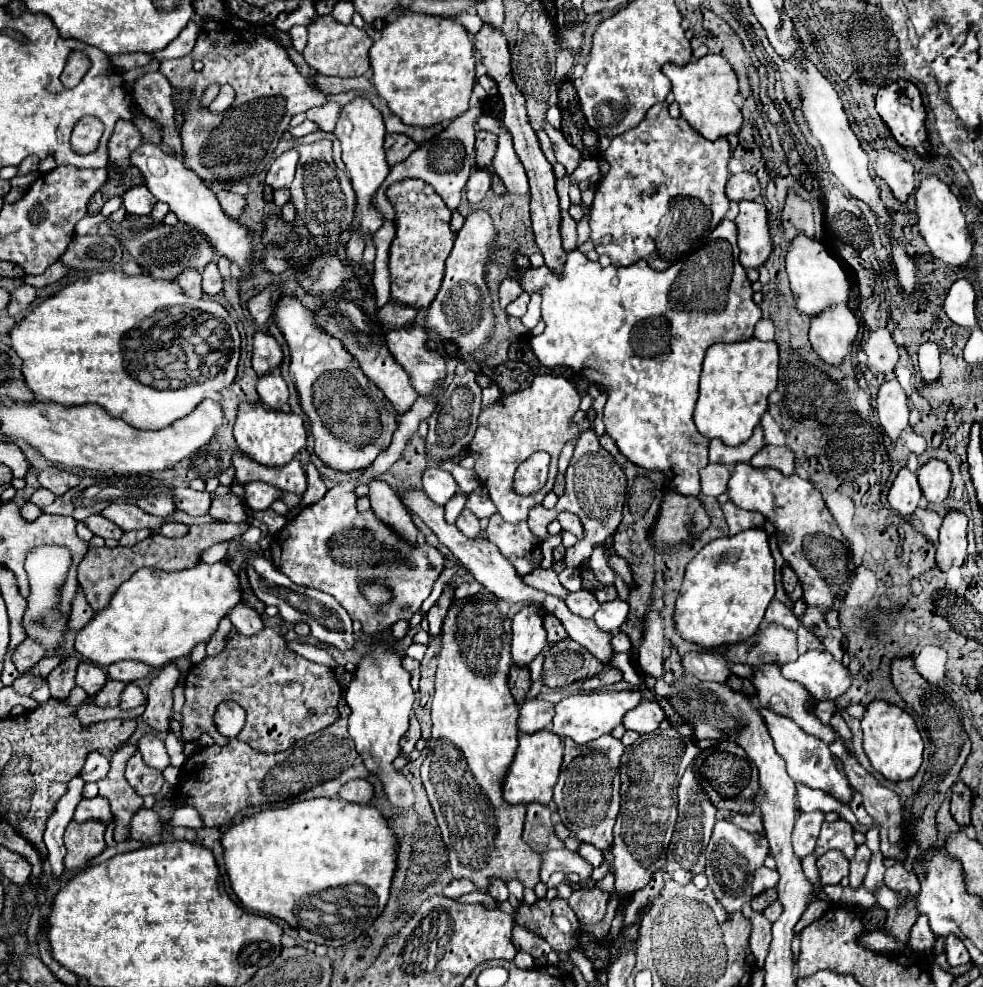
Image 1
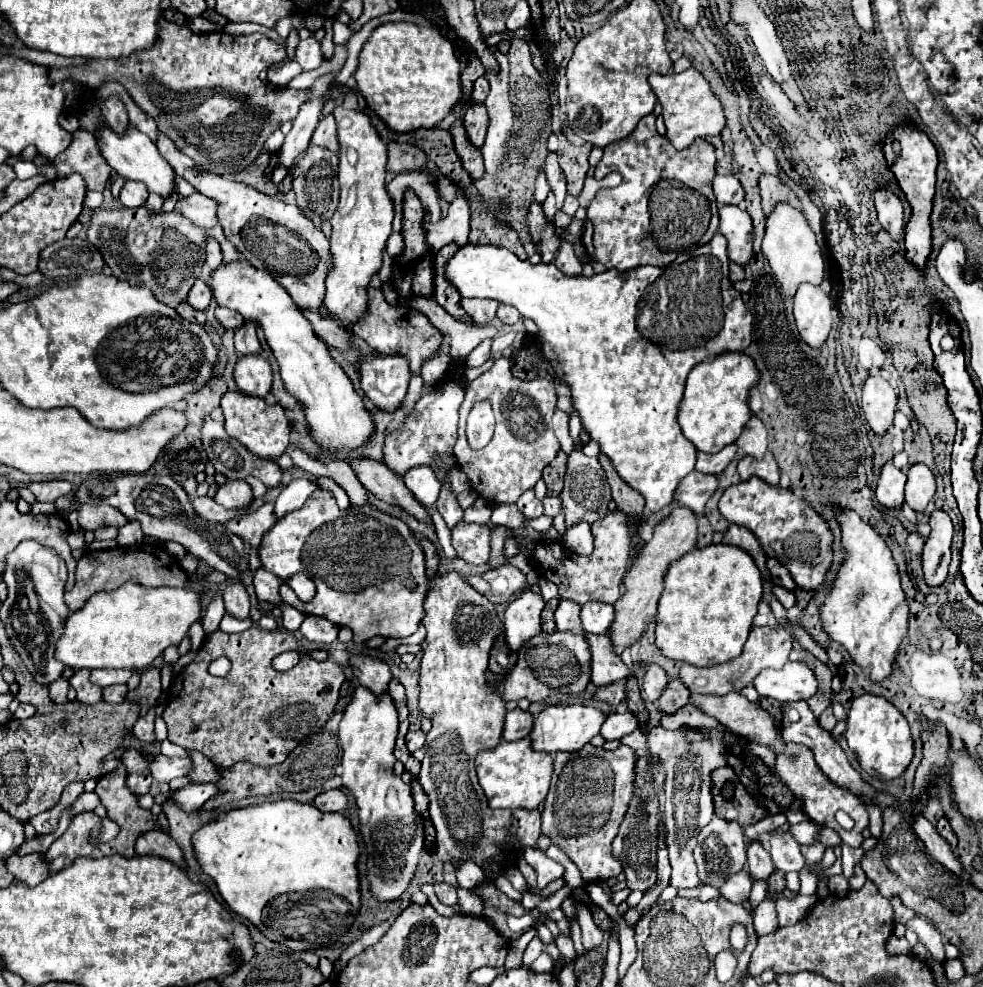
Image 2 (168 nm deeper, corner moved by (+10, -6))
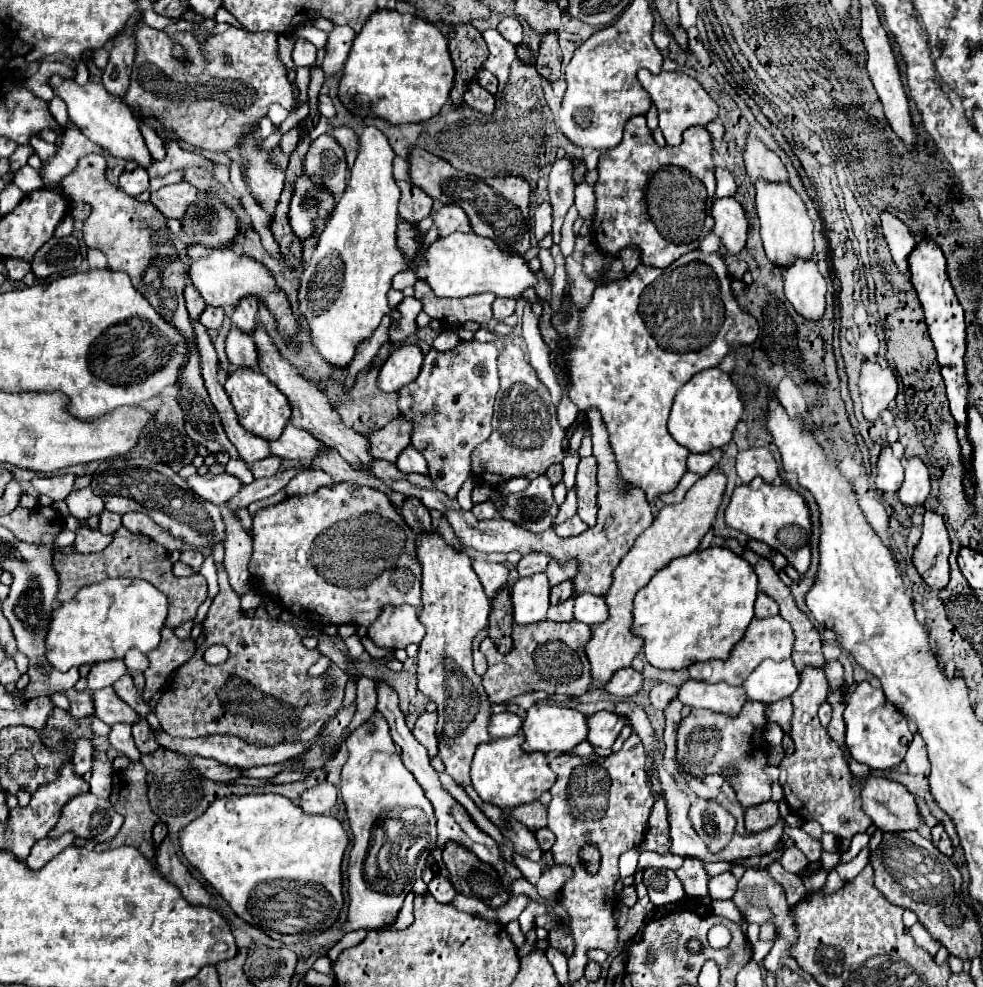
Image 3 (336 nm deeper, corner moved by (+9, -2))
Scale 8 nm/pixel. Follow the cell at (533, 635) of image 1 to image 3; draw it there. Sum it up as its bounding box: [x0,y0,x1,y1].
[512,573,550,625]

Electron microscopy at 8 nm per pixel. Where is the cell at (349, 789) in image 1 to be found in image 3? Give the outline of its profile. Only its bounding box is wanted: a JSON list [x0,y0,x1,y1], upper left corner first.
[300,783,338,815]

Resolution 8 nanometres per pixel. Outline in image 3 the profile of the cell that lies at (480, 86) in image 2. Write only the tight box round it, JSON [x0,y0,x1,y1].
[478,69,498,95]

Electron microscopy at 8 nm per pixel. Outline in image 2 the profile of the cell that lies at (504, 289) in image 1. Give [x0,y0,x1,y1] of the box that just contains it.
[461,299,499,325]

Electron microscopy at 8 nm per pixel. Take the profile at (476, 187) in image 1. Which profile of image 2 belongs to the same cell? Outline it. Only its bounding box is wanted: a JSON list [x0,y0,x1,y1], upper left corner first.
[425,197,469,251]

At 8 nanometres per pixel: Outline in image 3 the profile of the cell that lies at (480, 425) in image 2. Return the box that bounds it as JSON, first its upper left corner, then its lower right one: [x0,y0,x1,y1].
[398,343,498,497]

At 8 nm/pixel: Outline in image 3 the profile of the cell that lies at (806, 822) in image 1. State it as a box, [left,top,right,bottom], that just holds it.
[780,845,810,873]

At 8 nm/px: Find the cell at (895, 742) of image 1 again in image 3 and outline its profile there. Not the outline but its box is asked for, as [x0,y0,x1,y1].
[844,681,912,769]

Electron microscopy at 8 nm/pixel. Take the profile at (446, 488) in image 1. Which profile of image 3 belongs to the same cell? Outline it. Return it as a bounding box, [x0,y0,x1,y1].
[396,445,428,475]

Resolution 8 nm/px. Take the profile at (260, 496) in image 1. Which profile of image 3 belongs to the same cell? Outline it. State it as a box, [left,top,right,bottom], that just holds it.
[186,473,242,505]

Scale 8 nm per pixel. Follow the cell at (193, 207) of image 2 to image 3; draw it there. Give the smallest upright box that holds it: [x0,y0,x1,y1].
[150,181,198,219]

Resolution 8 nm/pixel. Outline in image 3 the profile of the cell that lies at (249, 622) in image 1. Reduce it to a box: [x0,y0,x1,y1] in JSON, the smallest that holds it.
[220,503,252,595]

